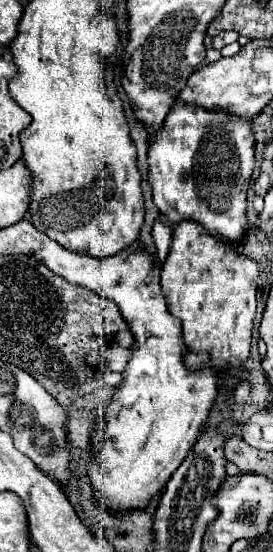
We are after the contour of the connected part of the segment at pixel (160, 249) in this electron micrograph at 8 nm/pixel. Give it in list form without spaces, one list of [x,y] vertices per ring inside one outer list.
[[[155,220],[153,224],[153,240],[157,246],[157,260],[163,262],[169,254],[169,246],[171,246],[171,234],[173,228],[169,224],[165,224],[163,220]]]

